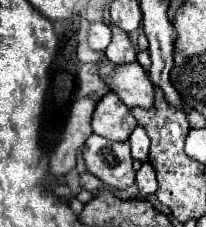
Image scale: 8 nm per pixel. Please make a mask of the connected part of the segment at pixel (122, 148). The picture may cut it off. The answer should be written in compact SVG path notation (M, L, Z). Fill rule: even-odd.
M92 134L84 142L82 150L88 172L112 188L126 190L136 180L136 172L132 168L134 160L128 146L130 142L112 142Z

